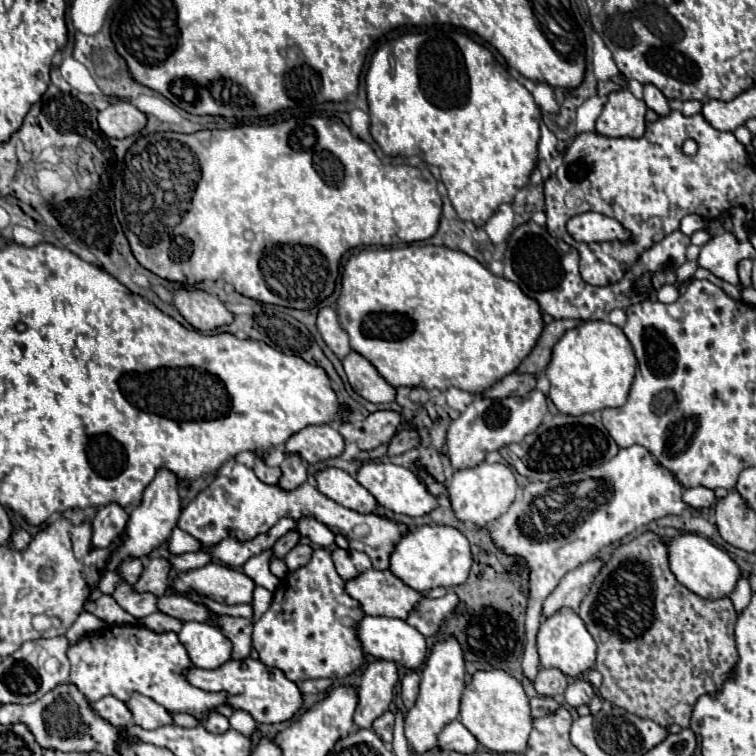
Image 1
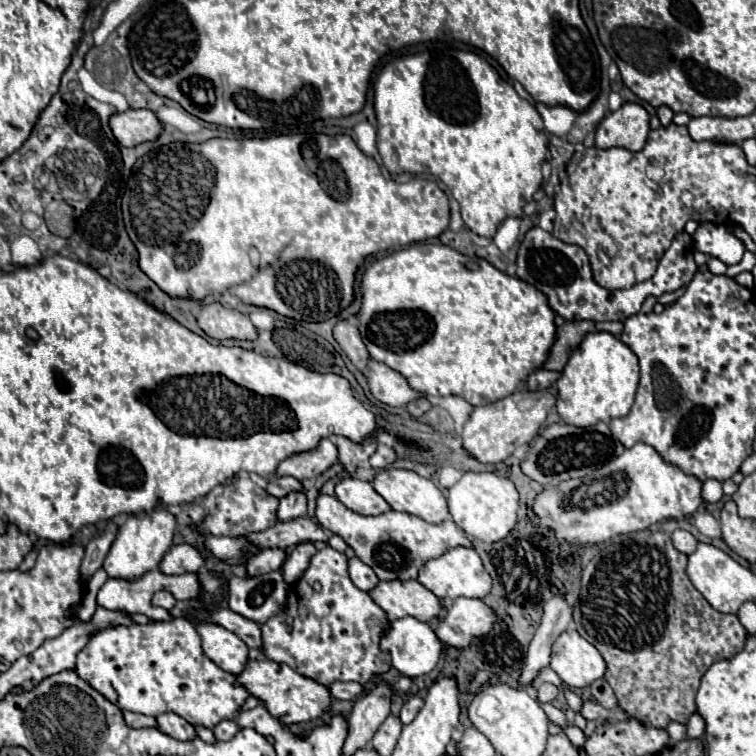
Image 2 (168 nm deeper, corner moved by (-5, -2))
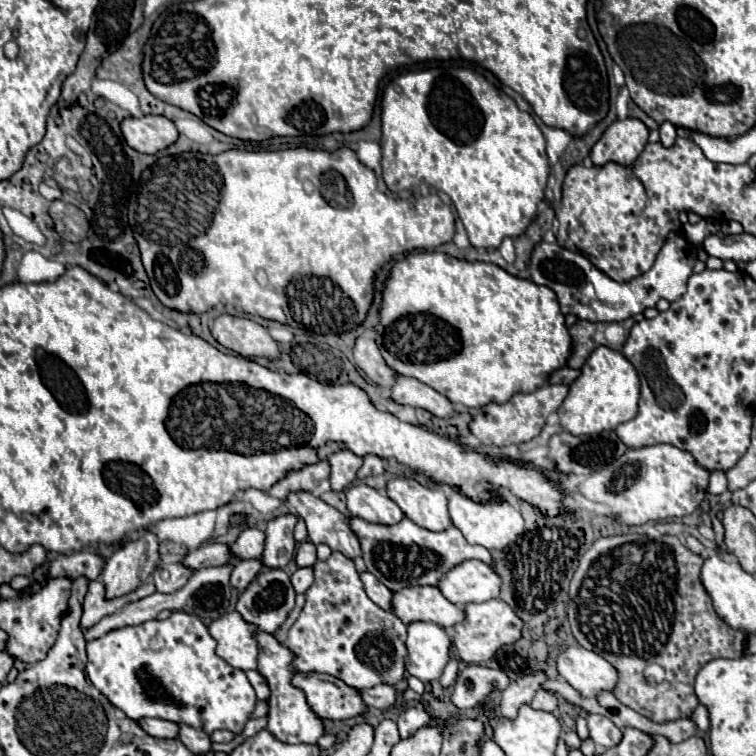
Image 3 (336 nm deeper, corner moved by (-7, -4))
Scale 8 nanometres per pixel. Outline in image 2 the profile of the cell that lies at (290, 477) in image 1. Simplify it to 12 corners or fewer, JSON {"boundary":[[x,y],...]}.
{"boundary":[[291,492],[279,500],[281,522],[307,512],[305,492]]}

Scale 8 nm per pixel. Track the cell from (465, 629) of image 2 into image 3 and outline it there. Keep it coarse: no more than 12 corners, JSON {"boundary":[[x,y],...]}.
{"boundary":[[503,600],[465,606],[453,644],[467,664],[487,662],[521,638]]}

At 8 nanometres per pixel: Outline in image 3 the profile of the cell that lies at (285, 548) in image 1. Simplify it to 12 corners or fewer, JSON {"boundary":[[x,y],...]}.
{"boundary":[[239,560],[231,588],[243,592],[261,570],[259,560]]}

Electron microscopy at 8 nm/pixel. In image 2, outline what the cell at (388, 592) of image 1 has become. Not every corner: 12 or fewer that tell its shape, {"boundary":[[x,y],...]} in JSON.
{"boundary":[[383,580],[369,596],[389,620],[429,622],[439,598],[417,580]]}

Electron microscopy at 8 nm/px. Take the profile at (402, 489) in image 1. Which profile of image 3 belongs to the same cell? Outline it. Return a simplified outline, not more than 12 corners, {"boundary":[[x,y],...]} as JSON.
{"boundary":[[395,478],[387,496],[421,528],[451,526],[447,496],[413,478]]}

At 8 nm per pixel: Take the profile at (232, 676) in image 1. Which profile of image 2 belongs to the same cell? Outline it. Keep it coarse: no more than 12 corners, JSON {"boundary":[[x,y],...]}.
{"boundary":[[249,660],[235,684],[285,726],[319,718],[327,686]]}

